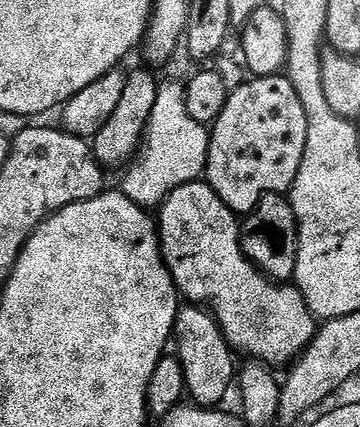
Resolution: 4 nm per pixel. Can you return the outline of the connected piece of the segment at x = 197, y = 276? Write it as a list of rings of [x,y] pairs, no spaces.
[[[198,181],[173,189],[158,208],[157,226],[159,246],[163,248],[163,261],[171,270],[176,288],[186,298],[187,295],[191,298],[188,300],[199,305],[209,305],[223,336],[236,352],[244,351],[247,357],[254,357],[268,365],[287,365],[310,345],[315,337],[317,322],[315,323],[316,316],[303,298],[302,291],[295,285],[276,285],[248,259],[243,251],[241,223],[236,212],[228,209],[225,201],[217,197],[217,193],[208,183]]]

